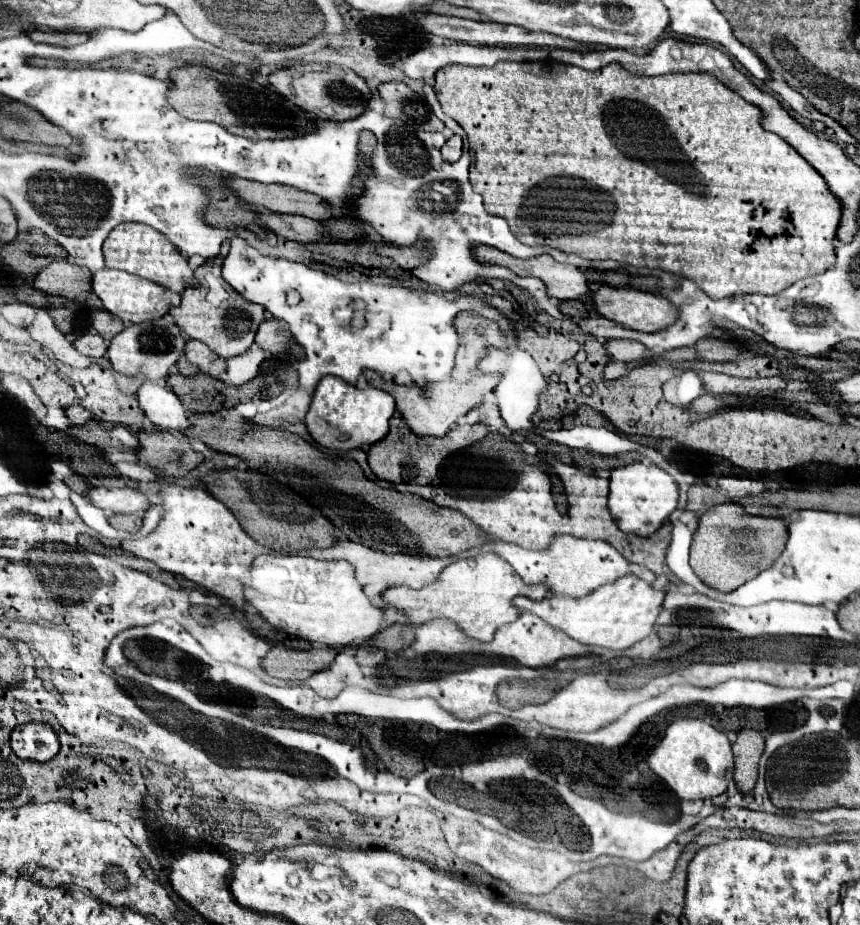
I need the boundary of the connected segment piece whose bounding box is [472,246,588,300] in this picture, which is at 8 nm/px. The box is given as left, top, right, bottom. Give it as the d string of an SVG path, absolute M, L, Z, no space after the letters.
M474 246L472 252L476 252L482 258L490 258L498 266L510 268L518 276L534 276L534 278L542 280L550 298L572 300L572 298L580 298L580 296L588 294L586 278L580 272L580 268L576 268L572 264L560 264L548 254L520 260L520 258L514 258L514 256L502 252L502 260L500 260L500 250L496 250L492 246Z

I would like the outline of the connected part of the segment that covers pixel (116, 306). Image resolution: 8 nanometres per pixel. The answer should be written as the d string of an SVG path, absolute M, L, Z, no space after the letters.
M100 270L94 274L92 280L92 288L96 292L96 296L102 300L104 308L118 316L124 324L142 324L142 322L152 322L162 318L172 306L180 306L180 294L166 290L164 286L158 286L154 282L148 282L146 278L134 276L134 274L126 274L122 270Z

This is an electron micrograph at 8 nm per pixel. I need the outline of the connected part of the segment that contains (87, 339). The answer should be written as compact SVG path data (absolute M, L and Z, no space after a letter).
M88 332L88 334L84 334L84 336L74 340L74 348L80 354L90 356L90 358L102 358L106 354L106 350L108 350L106 344L108 342L100 334L96 334L96 332Z

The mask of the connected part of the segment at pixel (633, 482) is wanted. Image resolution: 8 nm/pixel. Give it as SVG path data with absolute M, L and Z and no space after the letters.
M634 462L622 468L612 470L610 476L610 494L608 494L608 510L622 532L650 536L654 534L668 516L676 510L678 504L678 486L668 472L654 464Z

